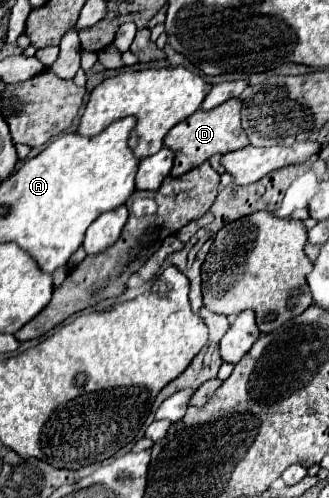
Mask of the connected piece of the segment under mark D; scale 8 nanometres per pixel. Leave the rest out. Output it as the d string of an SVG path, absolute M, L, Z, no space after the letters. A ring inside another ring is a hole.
M230 99L210 111L198 109L194 115L190 115L188 119L184 119L176 127L172 127L168 131L168 135L164 137L164 147L174 151L174 167L172 167L170 175L180 177L186 171L202 165L204 161L208 161L216 153L224 155L224 153L246 147L248 137L246 137L244 129L240 127L240 109L242 109L242 103L238 99Z

